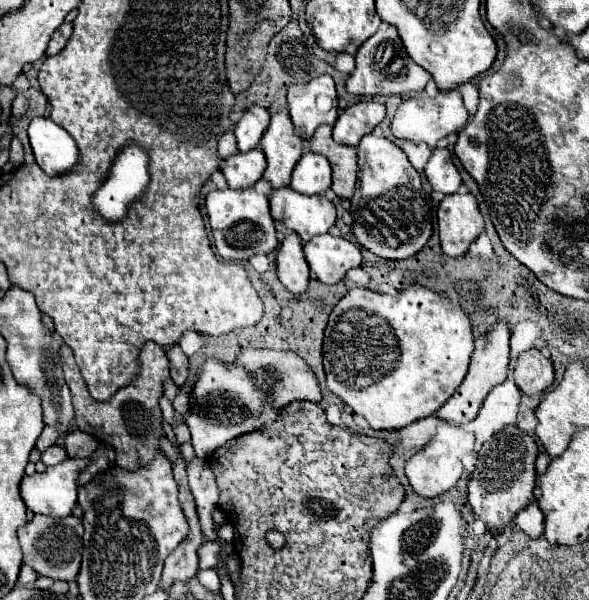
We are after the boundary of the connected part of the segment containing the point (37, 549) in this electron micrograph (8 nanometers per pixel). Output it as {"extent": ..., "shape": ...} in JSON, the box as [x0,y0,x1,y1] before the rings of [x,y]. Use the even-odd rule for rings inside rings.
{"extent":[18,515,82,581],"shape":[[[34,515],[24,527],[18,529],[20,547],[24,553],[24,563],[30,565],[38,575],[74,581],[80,569],[80,551],[82,551],[82,521],[68,515],[68,517],[48,517],[48,515]]]}

